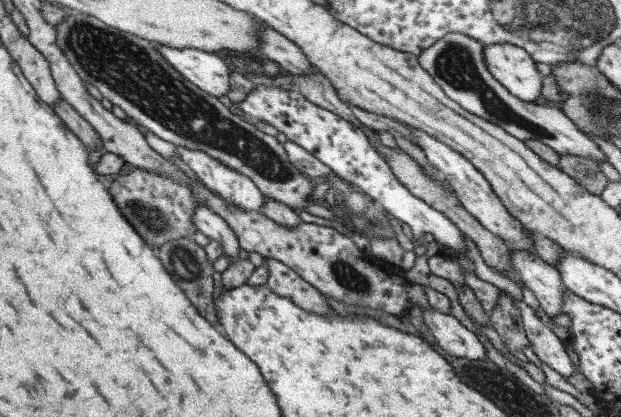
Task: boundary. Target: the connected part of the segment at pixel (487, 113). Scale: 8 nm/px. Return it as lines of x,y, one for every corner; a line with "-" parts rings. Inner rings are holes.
448,32
440,39
436,39
430,47
422,50
417,55
420,67
432,77
432,81
440,86
444,95
455,101
468,113
490,121
500,126
506,133
516,137
518,141
538,141
547,145
557,154
574,155
582,158
592,158
598,161
605,161
604,153
600,147
590,141
590,138
578,130
574,122
564,115
562,110
554,105
538,105
532,102
525,102
513,95
504,86
500,85
484,64
482,49
485,44
472,39
467,35

